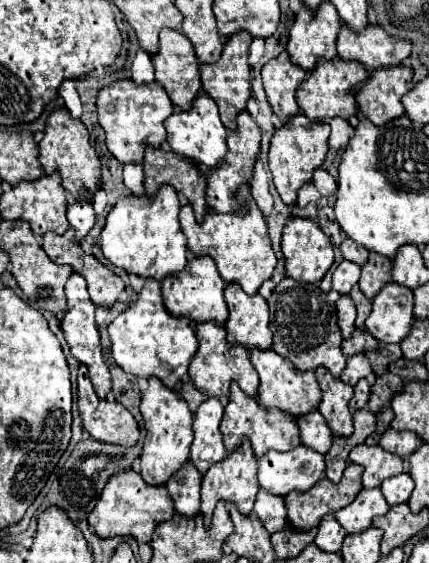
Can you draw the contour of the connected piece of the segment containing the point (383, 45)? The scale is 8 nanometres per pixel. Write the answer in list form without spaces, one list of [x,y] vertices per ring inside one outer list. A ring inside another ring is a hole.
[[[347,26],[341,28],[337,38],[339,56],[347,62],[361,62],[367,70],[399,66],[411,52],[411,44],[397,38],[387,38],[381,26],[367,26],[355,34]]]

